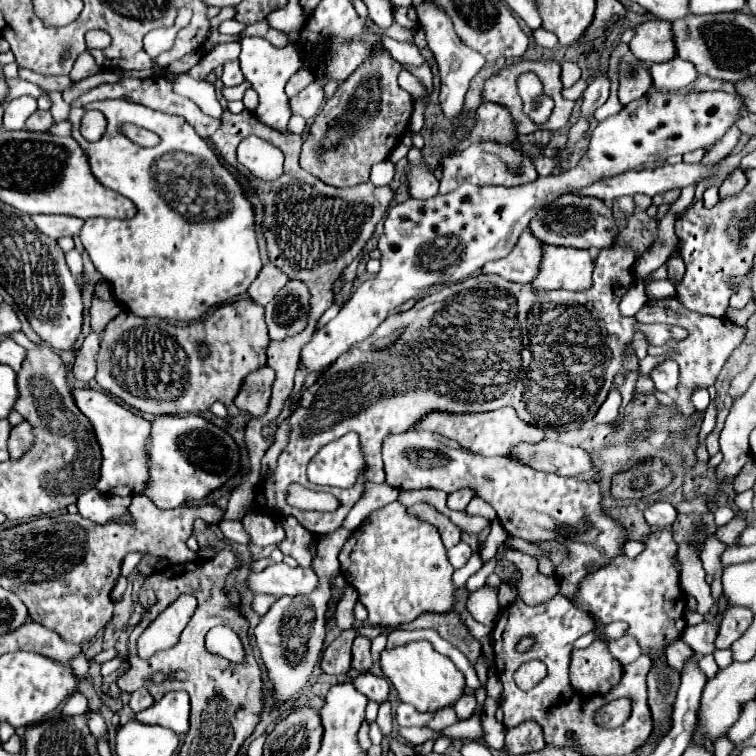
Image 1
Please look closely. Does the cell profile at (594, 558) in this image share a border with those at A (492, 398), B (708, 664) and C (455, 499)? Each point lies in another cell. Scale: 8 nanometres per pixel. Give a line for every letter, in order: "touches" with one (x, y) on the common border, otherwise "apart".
A: touches (381, 447)
B: apart
C: touches (462, 488)

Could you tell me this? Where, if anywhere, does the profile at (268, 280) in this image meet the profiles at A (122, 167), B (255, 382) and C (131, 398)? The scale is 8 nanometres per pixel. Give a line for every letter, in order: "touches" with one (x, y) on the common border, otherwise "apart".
A: touches (253, 280)
B: apart
C: touches (254, 302)

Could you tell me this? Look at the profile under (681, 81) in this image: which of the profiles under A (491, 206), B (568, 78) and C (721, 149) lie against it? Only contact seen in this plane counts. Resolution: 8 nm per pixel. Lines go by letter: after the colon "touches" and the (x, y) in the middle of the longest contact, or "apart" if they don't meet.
A: touches (666, 90)
B: apart
C: apart

